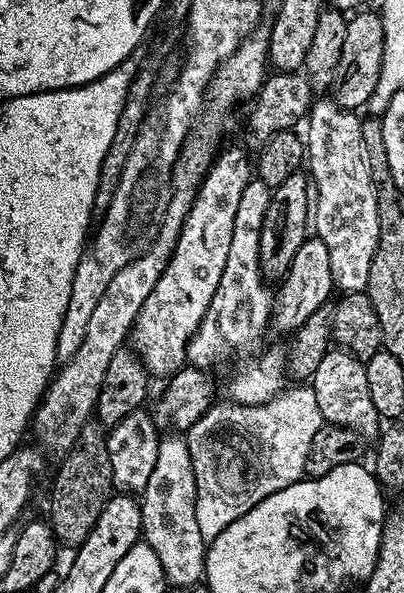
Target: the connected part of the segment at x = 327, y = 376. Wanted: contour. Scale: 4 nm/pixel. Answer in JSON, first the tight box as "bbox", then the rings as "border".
{"bbox":[312,347,380,439],"border":[[[341,347],[329,348],[321,359],[319,367],[316,368],[312,378],[312,388],[316,393],[320,415],[325,424],[351,428],[366,439],[370,439],[370,436],[373,438],[379,432],[380,416],[376,407],[372,405],[365,364],[359,357],[351,355],[350,350]]]}

